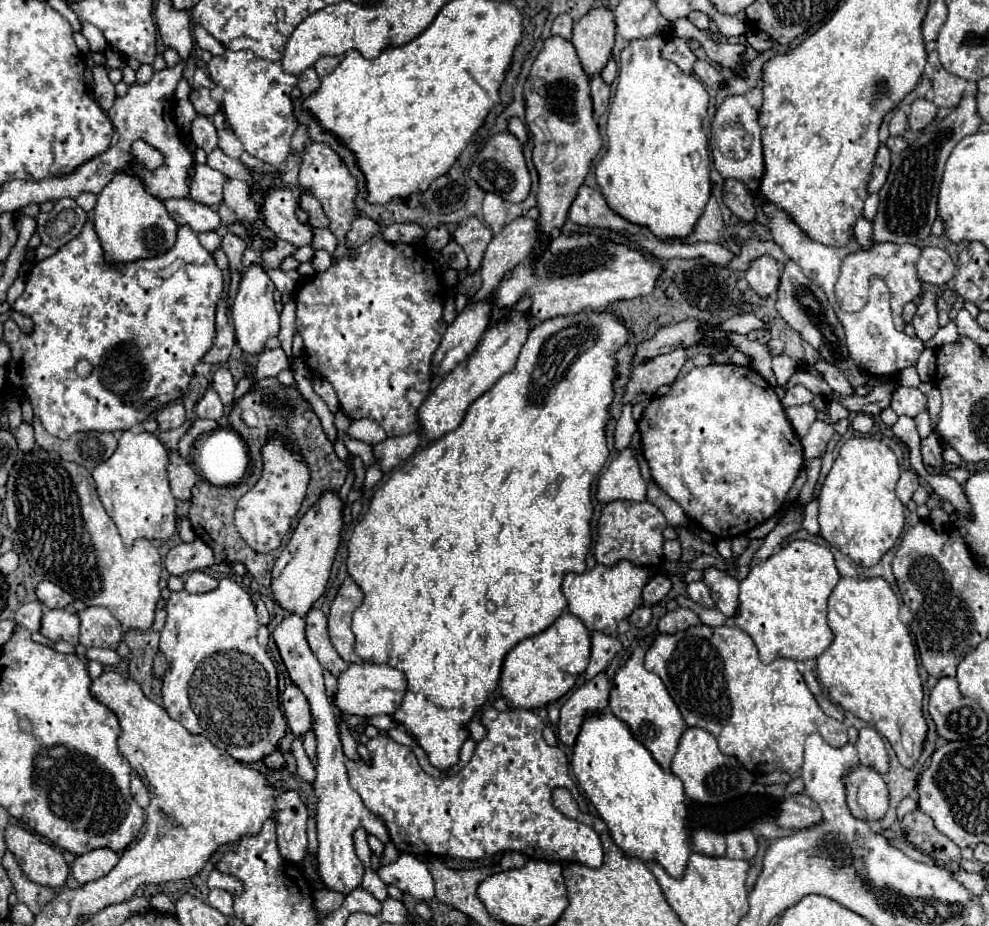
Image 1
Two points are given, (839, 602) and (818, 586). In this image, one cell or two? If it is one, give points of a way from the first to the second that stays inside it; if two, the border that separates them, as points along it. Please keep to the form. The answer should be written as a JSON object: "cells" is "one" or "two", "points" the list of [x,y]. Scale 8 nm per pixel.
{"cells":"two","points":[[816,660],[828,649],[833,641],[833,631],[828,625],[827,618],[828,599],[841,578]]}

